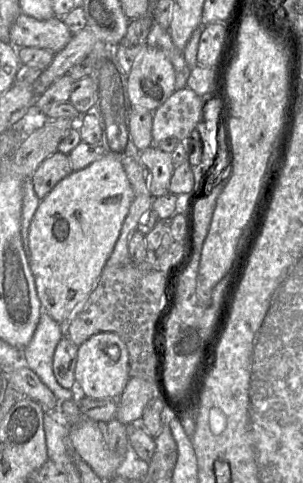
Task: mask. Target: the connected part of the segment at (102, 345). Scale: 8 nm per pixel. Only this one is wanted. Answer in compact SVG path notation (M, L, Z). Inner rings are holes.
M100 332L92 335L78 347L75 379L87 397L95 399L118 399L129 380L129 351L125 342L114 332ZM117 345L120 350L118 359L108 354L108 347Z

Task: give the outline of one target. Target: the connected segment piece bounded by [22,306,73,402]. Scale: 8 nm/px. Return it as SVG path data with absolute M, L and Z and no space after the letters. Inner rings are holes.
M41 306L41 315L28 345L23 348L23 362L54 393L59 402L71 400L71 389L62 387L53 372L53 357L57 344L65 335L65 324L55 321Z

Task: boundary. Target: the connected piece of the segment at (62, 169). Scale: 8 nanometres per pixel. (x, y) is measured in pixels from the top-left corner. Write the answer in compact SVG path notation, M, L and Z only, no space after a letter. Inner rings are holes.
M56 151L37 167L32 183L36 195L41 200L45 198L55 185L73 172L69 154Z

